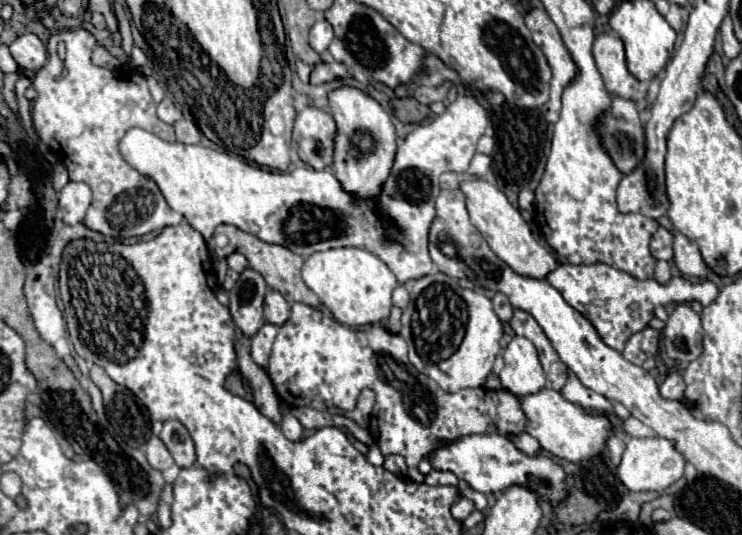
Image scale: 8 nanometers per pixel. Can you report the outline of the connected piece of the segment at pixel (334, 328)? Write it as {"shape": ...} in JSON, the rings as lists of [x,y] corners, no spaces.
{"shape":[[[294,303],[294,305],[292,305],[292,315],[290,315],[290,319],[278,329],[278,337],[276,337],[276,341],[274,341],[272,355],[270,355],[268,375],[270,375],[272,383],[274,383],[274,387],[276,387],[278,395],[280,395],[280,399],[286,401],[290,407],[294,407],[294,405],[296,405],[296,407],[312,407],[312,409],[318,409],[318,411],[326,411],[326,409],[330,409],[330,407],[336,407],[336,397],[358,397],[360,391],[362,391],[364,387],[374,389],[374,393],[376,393],[376,403],[374,403],[372,416],[376,417],[376,425],[378,425],[380,437],[377,439],[379,434],[376,434],[376,431],[372,432],[370,428],[368,428],[368,431],[374,439],[374,442],[376,444],[378,443],[382,455],[392,455],[392,453],[396,453],[396,455],[402,455],[402,457],[406,459],[406,475],[409,479],[417,483],[423,483],[425,479],[425,476],[418,470],[418,463],[422,461],[422,457],[428,457],[428,455],[430,455],[436,447],[440,447],[442,443],[452,443],[452,441],[456,441],[456,439],[462,439],[462,437],[474,435],[474,433],[480,433],[480,435],[486,435],[486,433],[500,433],[500,435],[504,435],[504,437],[508,437],[508,439],[514,439],[518,433],[522,433],[522,431],[526,429],[526,415],[524,415],[524,411],[522,411],[522,407],[520,407],[520,401],[518,401],[518,397],[516,397],[514,393],[510,393],[510,391],[506,391],[506,389],[490,391],[490,389],[484,389],[484,387],[478,387],[478,389],[462,389],[462,391],[458,391],[458,393],[446,393],[446,391],[442,391],[430,377],[426,377],[424,373],[418,373],[418,369],[408,361],[406,341],[402,339],[402,335],[390,333],[390,331],[384,329],[382,325],[372,325],[372,327],[368,327],[368,329],[350,329],[350,327],[338,323],[336,319],[324,315],[320,309],[310,307],[310,305],[306,305],[306,303]]]}

